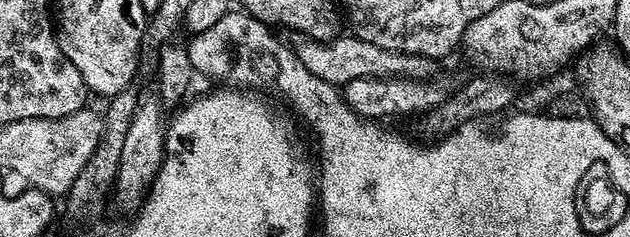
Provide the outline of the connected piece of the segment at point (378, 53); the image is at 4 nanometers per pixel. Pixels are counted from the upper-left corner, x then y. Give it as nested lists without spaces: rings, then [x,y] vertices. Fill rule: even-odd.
[[[352,33],[342,34],[340,37],[328,41],[320,39],[305,39],[295,47],[297,60],[317,79],[322,79],[334,85],[344,85],[355,81],[359,77],[372,79],[388,79],[390,77],[404,77],[407,79],[428,79],[434,73],[434,60],[426,59],[424,55],[405,55],[401,51],[388,51],[379,45],[371,45],[371,41],[358,39]]]

